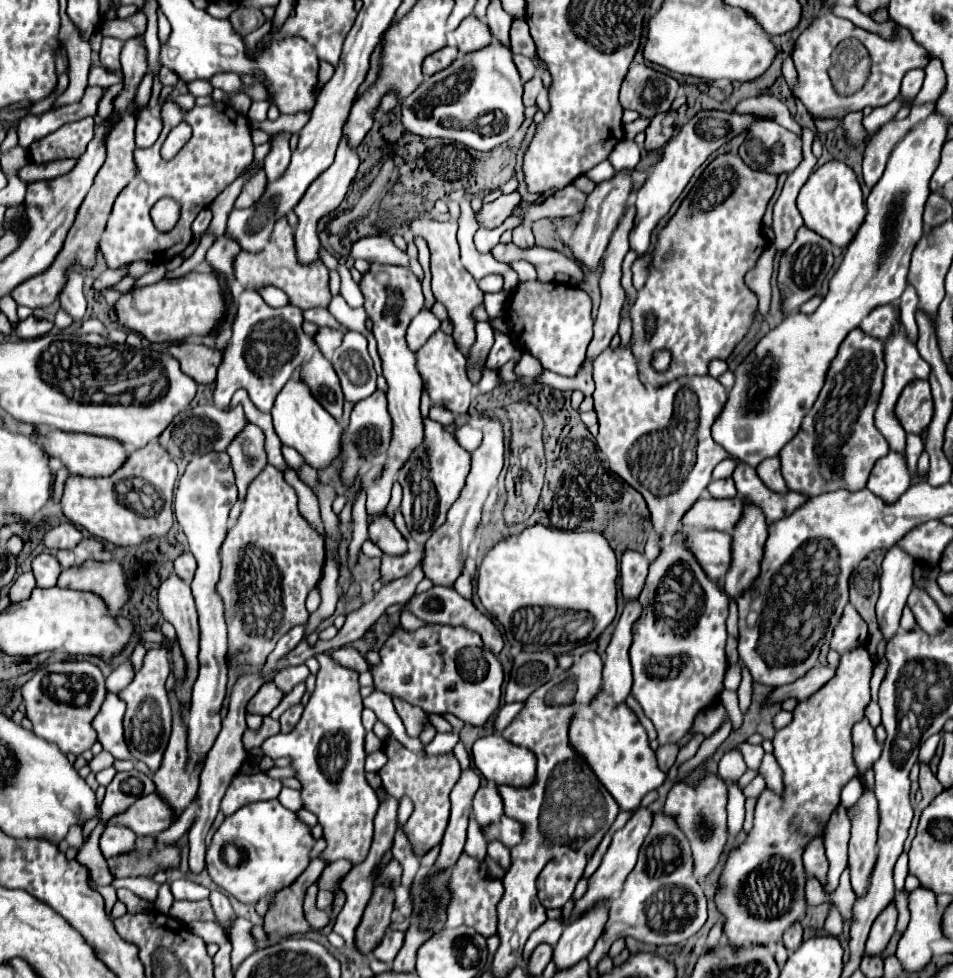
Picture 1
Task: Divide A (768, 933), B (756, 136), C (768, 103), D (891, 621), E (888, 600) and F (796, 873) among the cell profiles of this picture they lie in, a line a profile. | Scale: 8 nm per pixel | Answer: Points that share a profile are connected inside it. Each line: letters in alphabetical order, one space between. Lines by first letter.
A F
B
C
D E

